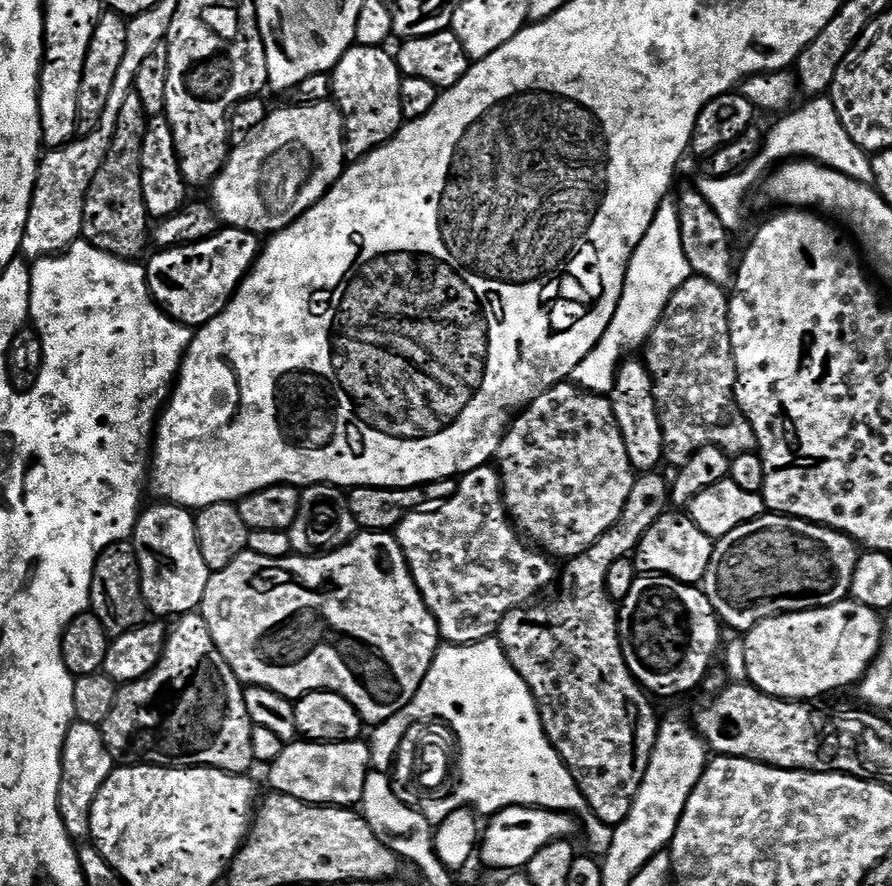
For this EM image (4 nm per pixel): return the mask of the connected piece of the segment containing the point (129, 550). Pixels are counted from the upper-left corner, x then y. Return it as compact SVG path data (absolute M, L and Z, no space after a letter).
M121 542L106 546L106 550L102 550L94 566L90 598L92 599L90 611L96 615L98 622L102 622L109 637L121 636L145 623L149 610L142 594L140 567L136 561L136 547L133 544Z

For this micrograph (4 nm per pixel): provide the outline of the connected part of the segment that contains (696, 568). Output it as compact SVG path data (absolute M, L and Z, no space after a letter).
M669 510L642 534L642 542L638 542L634 553L636 570L640 574L669 576L683 584L699 585L710 566L713 547L712 537L702 534L691 516L680 510Z

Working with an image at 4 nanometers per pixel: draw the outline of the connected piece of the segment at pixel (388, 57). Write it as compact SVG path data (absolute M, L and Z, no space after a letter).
M356 44L348 48L346 54L332 68L332 100L340 109L344 119L344 155L349 161L355 162L369 156L386 142L390 142L398 130L406 122L402 114L402 77L400 67L396 64L395 55L387 52L387 47L362 46Z

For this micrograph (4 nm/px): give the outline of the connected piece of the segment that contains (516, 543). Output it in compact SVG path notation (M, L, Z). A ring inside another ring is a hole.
M491 463L463 473L456 492L449 500L441 500L435 506L411 512L402 518L394 535L402 546L414 582L430 614L434 614L438 622L440 639L444 644L473 644L495 637L502 618L511 608L523 608L525 604L535 601L543 588L553 587L558 576L558 568L552 565L555 563L541 549L529 543L512 523L508 507L504 504L499 467Z

